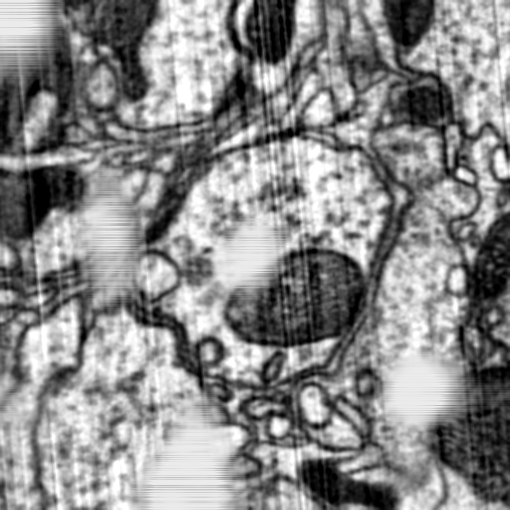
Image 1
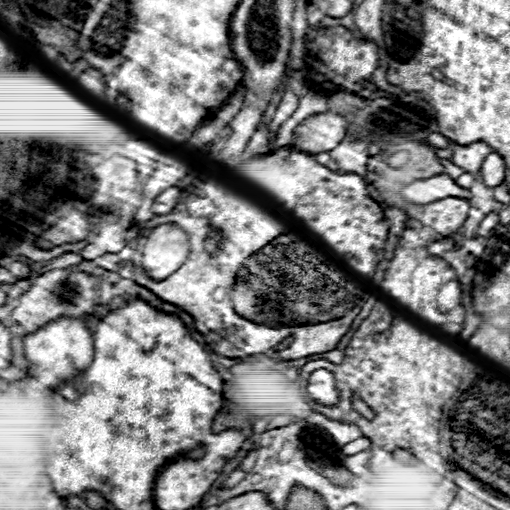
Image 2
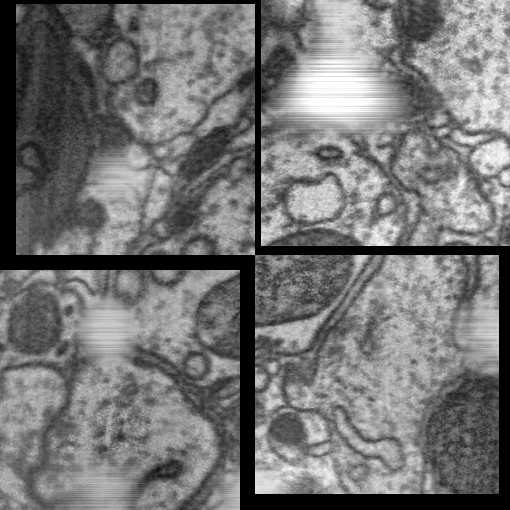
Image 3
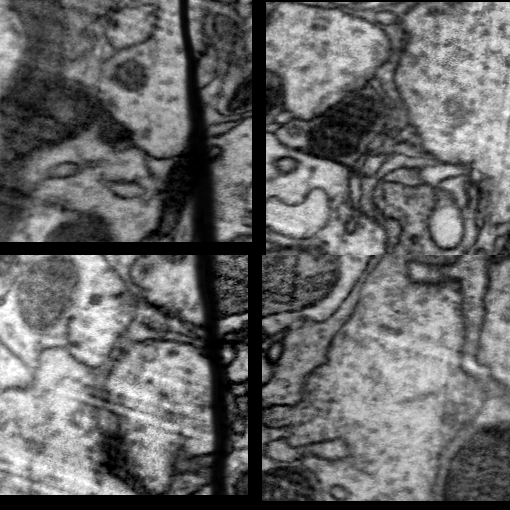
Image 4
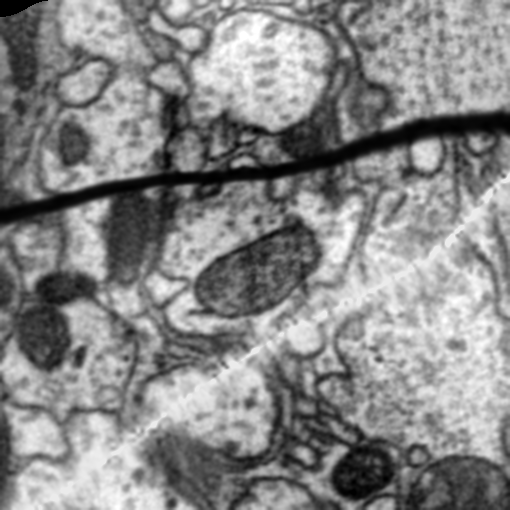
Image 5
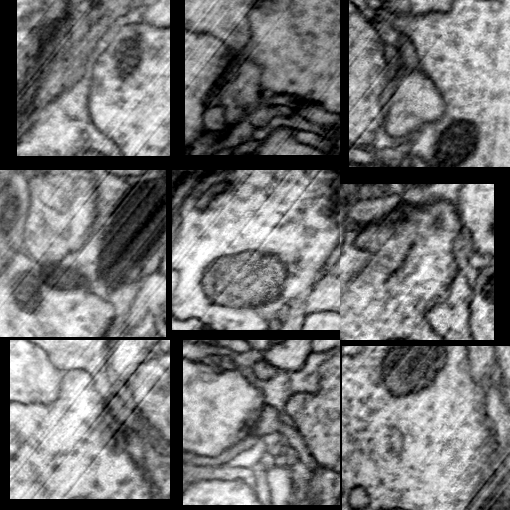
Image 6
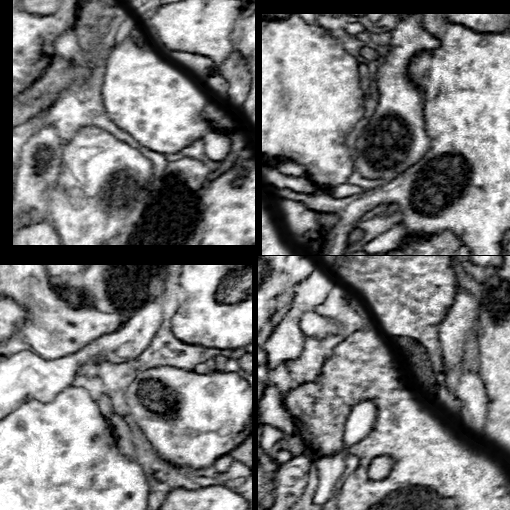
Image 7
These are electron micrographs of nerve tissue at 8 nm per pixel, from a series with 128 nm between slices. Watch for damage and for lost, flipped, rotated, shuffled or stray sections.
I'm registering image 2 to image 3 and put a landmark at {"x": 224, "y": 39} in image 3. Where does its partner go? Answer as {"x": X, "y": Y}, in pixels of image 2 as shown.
{"x": 200, "y": 50}

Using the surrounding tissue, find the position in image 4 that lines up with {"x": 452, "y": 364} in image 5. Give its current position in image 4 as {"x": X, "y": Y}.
{"x": 402, "y": 408}

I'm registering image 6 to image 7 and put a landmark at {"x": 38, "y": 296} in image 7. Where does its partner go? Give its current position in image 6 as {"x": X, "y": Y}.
{"x": 30, "y": 290}

